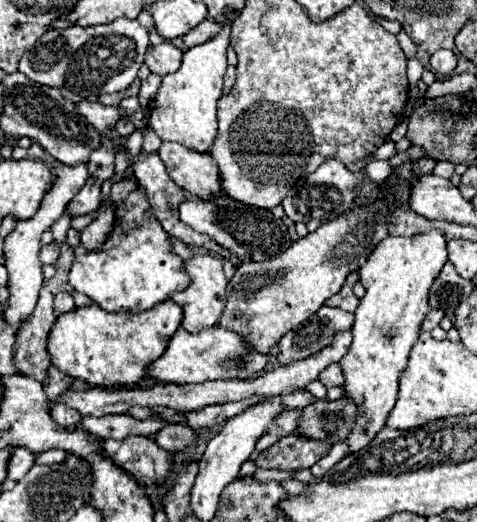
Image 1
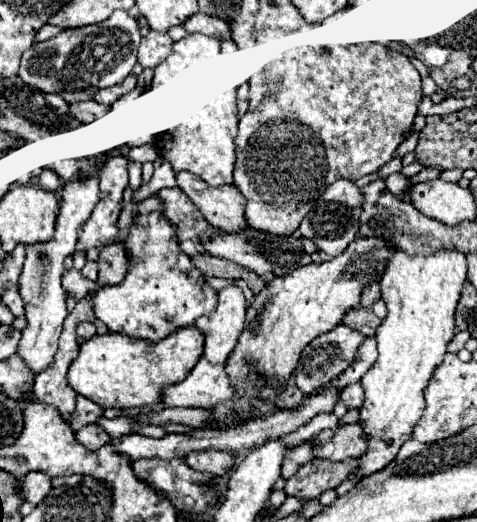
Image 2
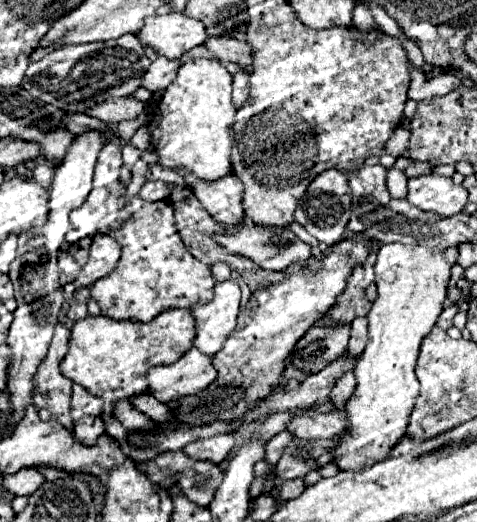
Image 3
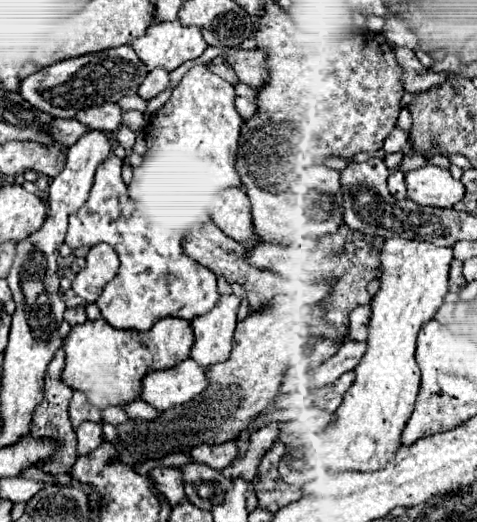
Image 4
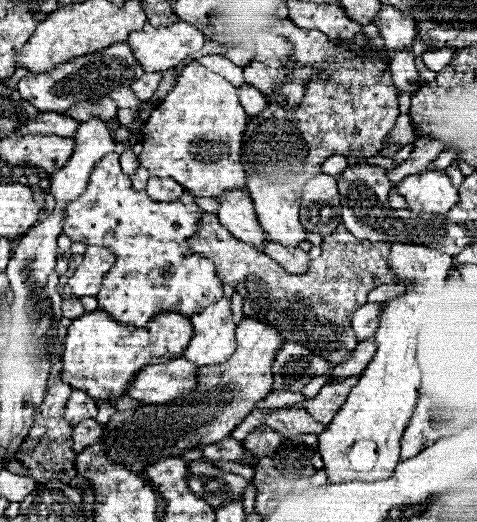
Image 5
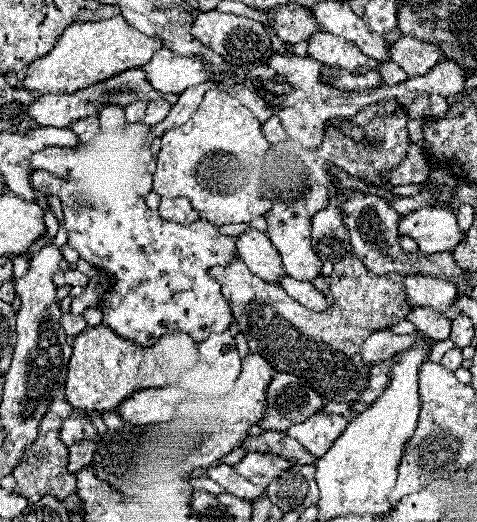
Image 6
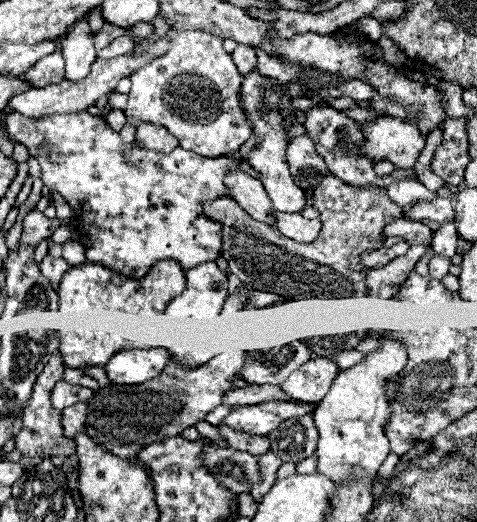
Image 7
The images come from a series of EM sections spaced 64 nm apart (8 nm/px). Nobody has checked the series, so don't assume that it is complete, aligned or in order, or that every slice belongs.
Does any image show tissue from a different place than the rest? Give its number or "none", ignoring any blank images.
none

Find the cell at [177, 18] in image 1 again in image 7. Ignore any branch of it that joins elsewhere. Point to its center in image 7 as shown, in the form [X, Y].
[122, 9]

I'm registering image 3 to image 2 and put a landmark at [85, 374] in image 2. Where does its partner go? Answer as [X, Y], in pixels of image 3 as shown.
[79, 360]

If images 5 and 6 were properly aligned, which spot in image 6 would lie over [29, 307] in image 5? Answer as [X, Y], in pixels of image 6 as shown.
[34, 321]

